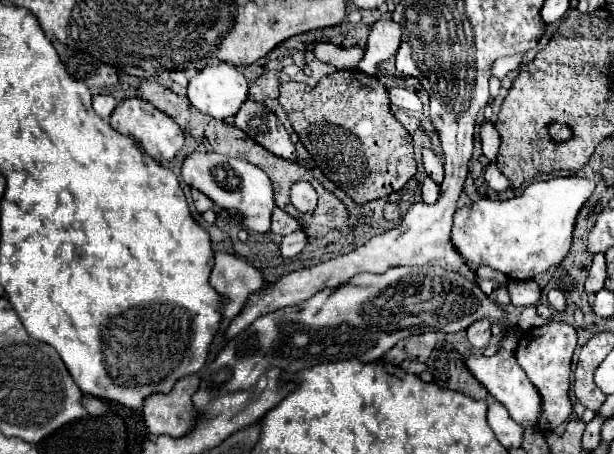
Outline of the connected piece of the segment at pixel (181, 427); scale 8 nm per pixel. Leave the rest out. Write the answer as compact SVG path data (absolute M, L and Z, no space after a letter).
M198 376L180 378L170 392L158 392L144 398L142 418L150 434L168 434L182 436L194 424L192 394L198 390Z

